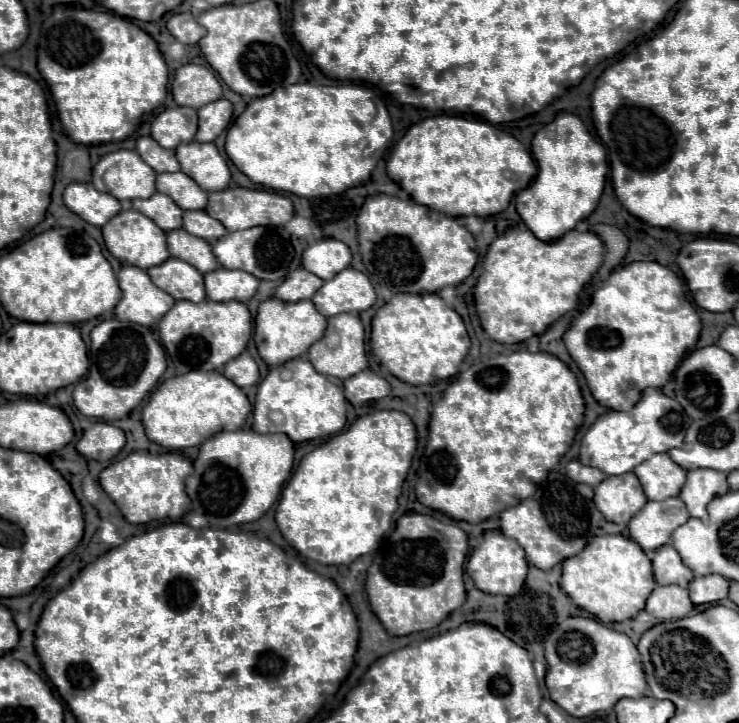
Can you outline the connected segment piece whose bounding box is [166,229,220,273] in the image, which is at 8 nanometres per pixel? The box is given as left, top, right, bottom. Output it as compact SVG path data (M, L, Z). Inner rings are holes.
M184 229L168 231L166 237L168 237L168 251L170 251L170 255L190 263L200 273L210 273L210 271L220 267L218 259L212 253L212 247L204 239L200 239L196 235L190 235Z

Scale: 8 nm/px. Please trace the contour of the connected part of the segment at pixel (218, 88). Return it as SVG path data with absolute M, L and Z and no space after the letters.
M182 65L172 81L172 97L178 105L200 109L222 97L222 85L204 65Z

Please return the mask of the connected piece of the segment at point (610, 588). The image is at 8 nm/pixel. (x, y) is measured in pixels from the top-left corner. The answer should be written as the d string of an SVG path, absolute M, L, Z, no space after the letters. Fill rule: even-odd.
M602 535L594 537L582 553L564 561L562 589L570 599L602 623L620 623L636 617L644 605L646 597L654 591L656 581L652 575L652 563L642 551L642 547L624 535Z

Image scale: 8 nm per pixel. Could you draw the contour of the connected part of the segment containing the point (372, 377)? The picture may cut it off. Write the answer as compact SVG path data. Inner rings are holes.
M370 369L360 371L358 375L346 379L344 389L346 389L346 399L354 407L360 407L360 405L364 405L368 401L382 399L382 397L386 397L390 393L388 381L382 379L380 375L376 375L374 371L370 371Z

